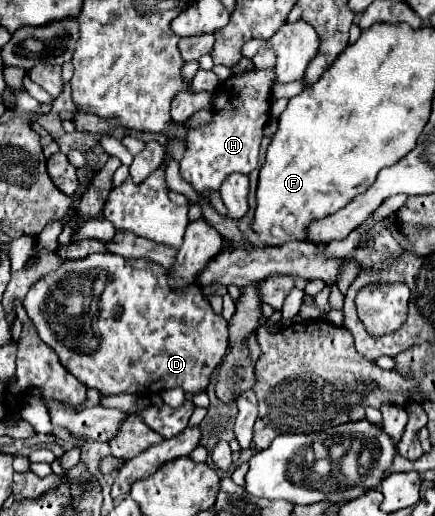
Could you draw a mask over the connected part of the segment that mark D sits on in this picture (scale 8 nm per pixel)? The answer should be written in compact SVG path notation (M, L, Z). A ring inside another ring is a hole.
M112 252L90 254L80 260L70 260L52 276L44 276L44 280L30 288L24 306L36 324L40 340L56 350L60 362L84 386L96 388L104 396L122 392L160 394L170 388L182 388L188 394L200 394L208 388L212 372L228 348L228 322L222 314L212 310L210 300L202 294L198 284L170 288L168 280L170 274L152 260L132 260ZM96 270L106 270L108 274L106 290L100 296L100 314L96 320L100 346L90 354L82 354L58 340L52 322L44 316L44 308L52 292L60 288L62 280L66 280L68 272L90 274Z

